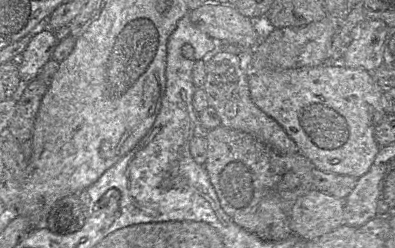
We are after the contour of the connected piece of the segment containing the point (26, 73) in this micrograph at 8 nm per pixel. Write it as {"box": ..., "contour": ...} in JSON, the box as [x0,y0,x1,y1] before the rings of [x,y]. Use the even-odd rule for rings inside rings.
{"box":[19,29,59,86],"contour":[[[49,29],[39,30],[32,37],[22,53],[22,62],[19,66],[19,75],[23,86],[39,76],[44,65],[52,59],[59,42],[55,33]]]}

